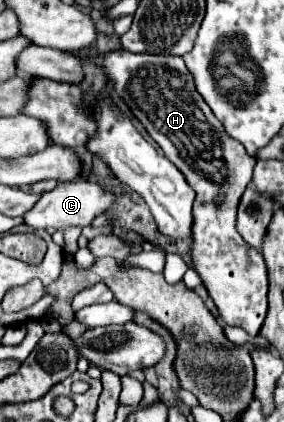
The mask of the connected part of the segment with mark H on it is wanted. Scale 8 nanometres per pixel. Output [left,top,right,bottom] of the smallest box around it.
[18,45,268,331]

